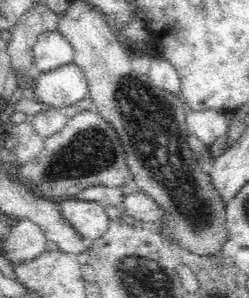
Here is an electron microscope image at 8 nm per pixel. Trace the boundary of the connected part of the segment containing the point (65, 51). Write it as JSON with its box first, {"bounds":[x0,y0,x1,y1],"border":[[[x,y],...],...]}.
{"bounds":[33,30,74,73],"border":[[[47,30],[36,39],[33,44],[35,72],[46,73],[74,62],[73,47],[60,32]]]}

